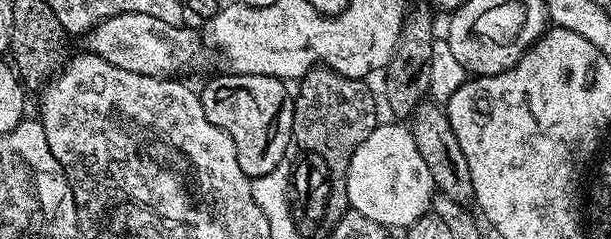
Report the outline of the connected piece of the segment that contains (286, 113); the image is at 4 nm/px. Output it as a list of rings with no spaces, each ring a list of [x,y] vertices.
[[[233,72],[218,74],[206,87],[201,87],[200,97],[204,116],[216,124],[230,137],[236,148],[236,164],[240,164],[240,172],[253,180],[264,176],[264,172],[272,172],[280,160],[287,157],[286,149],[292,146],[292,116],[294,104],[291,91],[286,91],[287,83],[281,78],[273,78],[272,75],[246,75]]]

